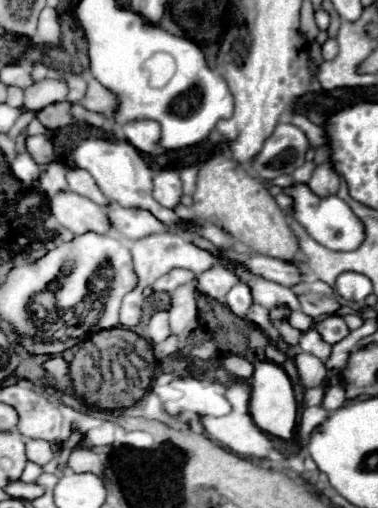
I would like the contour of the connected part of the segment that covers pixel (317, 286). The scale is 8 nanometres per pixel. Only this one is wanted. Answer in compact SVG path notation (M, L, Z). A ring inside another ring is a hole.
M302 280L292 286L292 292L298 296L302 312L310 318L324 318L338 310L336 294L320 280Z

